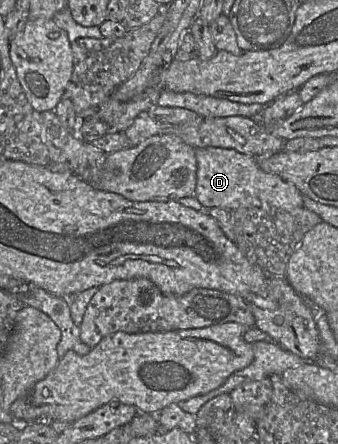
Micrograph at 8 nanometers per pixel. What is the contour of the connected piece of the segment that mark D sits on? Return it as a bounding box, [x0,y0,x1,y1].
[194,148,304,212]

